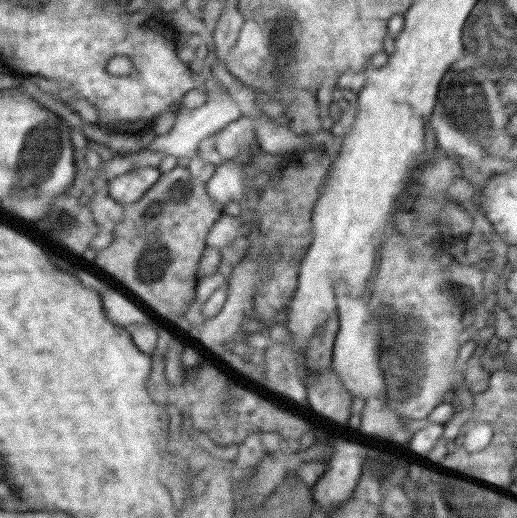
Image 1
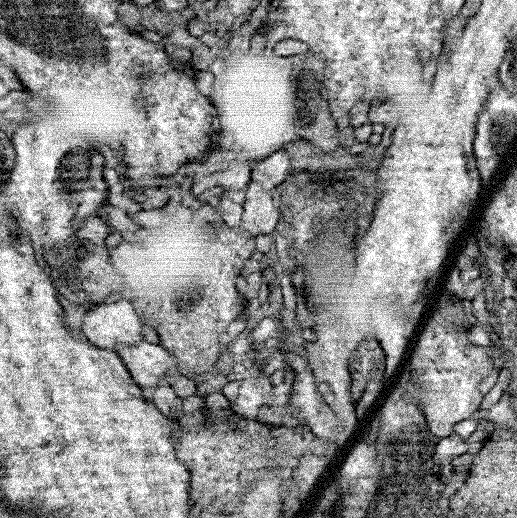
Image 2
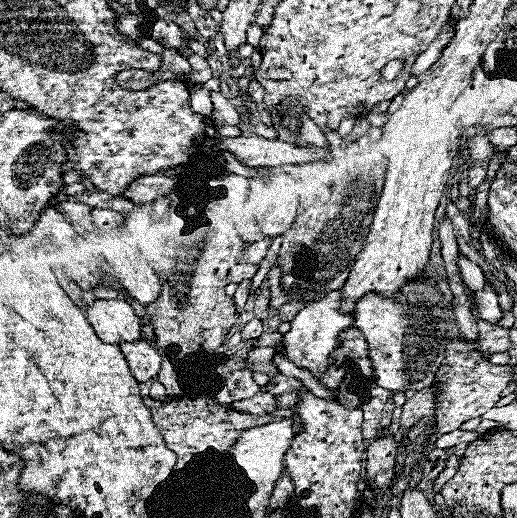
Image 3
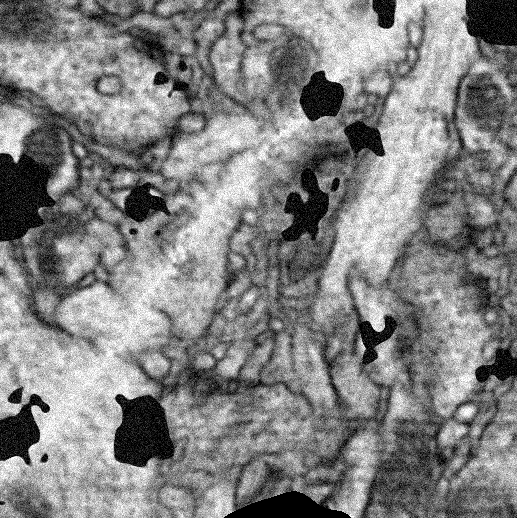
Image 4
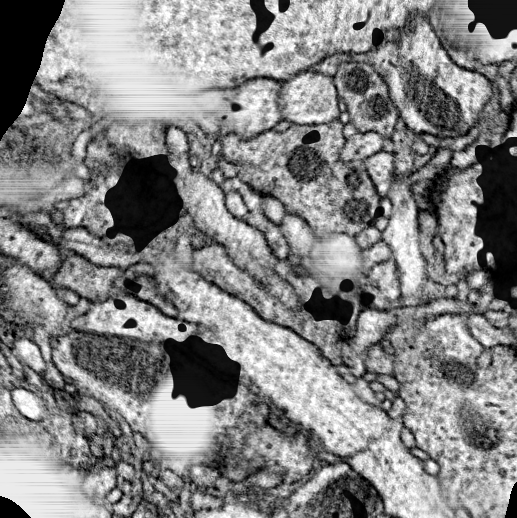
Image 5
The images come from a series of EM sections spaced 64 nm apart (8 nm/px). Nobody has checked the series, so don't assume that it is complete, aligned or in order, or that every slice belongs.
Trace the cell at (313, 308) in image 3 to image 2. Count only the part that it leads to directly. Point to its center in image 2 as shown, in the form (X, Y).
(328, 357)

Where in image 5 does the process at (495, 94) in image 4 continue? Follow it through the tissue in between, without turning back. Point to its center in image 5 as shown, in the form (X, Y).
(336, 500)

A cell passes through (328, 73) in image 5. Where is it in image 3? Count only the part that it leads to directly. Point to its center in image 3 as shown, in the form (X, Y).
(73, 289)

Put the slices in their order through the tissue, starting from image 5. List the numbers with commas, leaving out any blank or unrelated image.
5, 1, 4, 2, 3

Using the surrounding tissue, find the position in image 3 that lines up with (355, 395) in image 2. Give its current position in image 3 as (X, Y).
(337, 381)

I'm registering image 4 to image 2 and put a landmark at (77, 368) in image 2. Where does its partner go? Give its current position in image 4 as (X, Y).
(44, 351)

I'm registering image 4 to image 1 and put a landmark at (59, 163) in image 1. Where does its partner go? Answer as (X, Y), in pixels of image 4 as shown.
(63, 167)

